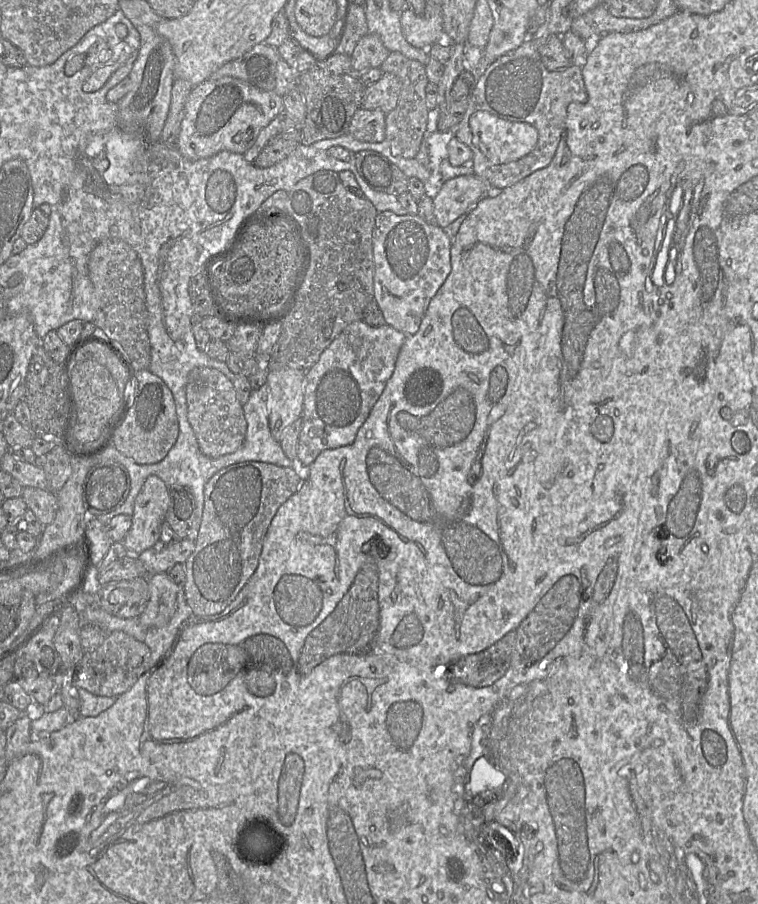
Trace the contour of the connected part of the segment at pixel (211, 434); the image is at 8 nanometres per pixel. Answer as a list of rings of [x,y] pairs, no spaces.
[[[211,367],[194,368],[186,383],[187,417],[201,452],[219,458],[237,451],[244,443],[247,422],[233,382],[221,371]]]

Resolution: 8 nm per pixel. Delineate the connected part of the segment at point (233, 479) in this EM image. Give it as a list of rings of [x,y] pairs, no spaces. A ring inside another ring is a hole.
[[[245,461],[221,469],[206,483],[204,511],[195,549],[185,562],[186,580],[183,591],[193,615],[219,614],[236,598],[258,566],[264,539],[273,517],[279,507],[297,492],[302,481],[292,467]]]

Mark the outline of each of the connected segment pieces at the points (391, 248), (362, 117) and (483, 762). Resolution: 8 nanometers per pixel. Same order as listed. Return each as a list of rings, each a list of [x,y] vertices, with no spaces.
[[[391,211],[378,212],[374,226],[373,255],[375,264],[374,300],[387,325],[404,335],[414,335],[428,305],[451,271],[451,240],[443,228],[430,225],[417,215],[397,215]]]
[[[359,108],[348,133],[362,142],[382,142],[386,139],[386,114],[379,109]]]
[[[485,757],[477,759],[466,771],[466,789],[473,795],[503,786],[505,780],[501,769],[492,767]]]

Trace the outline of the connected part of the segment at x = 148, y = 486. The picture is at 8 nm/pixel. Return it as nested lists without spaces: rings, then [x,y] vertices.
[[[150,475],[135,499],[132,525],[122,541],[129,554],[140,554],[160,542],[168,506],[168,487]]]

